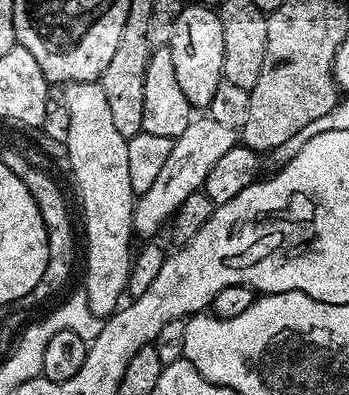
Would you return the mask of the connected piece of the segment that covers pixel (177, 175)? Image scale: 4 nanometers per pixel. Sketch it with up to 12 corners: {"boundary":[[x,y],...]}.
{"boundary":[[191,119],[134,201],[134,236],[157,237],[239,133]]}

